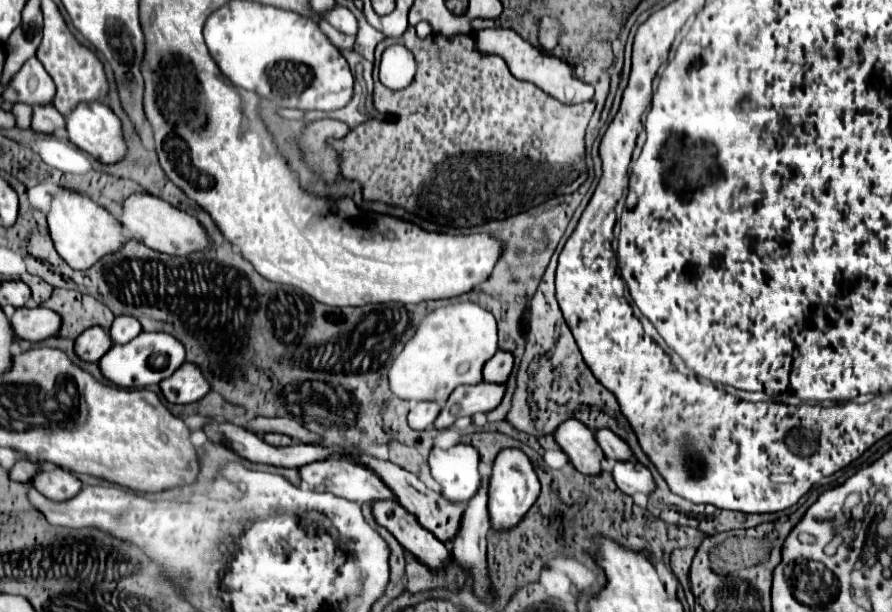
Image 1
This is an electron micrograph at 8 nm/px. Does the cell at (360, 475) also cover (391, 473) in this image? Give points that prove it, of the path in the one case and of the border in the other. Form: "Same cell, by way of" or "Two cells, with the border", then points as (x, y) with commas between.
Two cells, with the border (353, 456), (355, 461), (364, 463), (364, 466), (369, 466), (373, 471), (376, 471), (376, 474), (379, 474), (383, 481), (391, 487), (398, 500)

